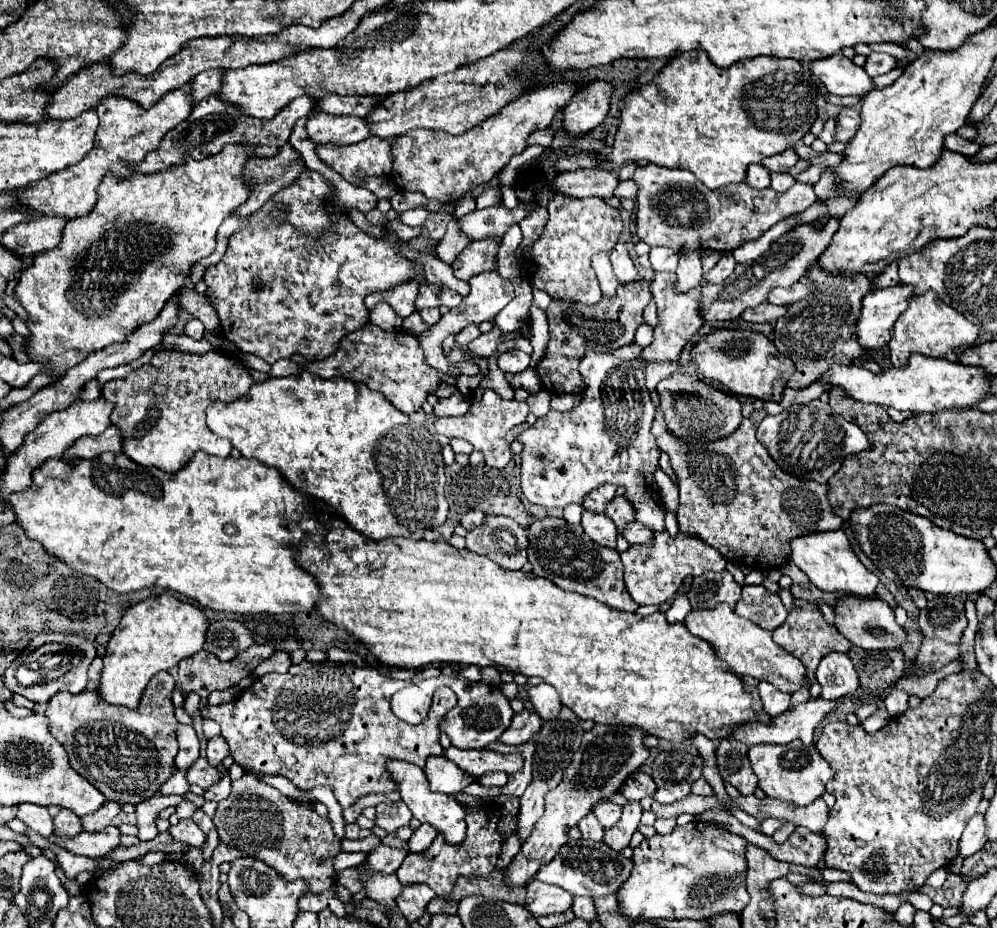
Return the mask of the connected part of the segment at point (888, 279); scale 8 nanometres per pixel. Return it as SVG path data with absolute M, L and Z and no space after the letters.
M892 261L892 265L888 265L882 273L872 277L872 287L874 289L884 289L884 287L892 287L898 285L900 277L898 277L898 261Z

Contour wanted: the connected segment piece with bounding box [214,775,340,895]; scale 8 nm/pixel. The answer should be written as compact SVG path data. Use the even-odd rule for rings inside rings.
M244 775L242 779L232 781L232 793L228 799L224 799L218 805L214 825L218 829L222 843L240 849L244 855L258 857L260 861L270 865L282 877L282 881L288 883L288 881L304 879L308 883L308 889L304 891L304 895L320 895L320 893L332 889L332 885L336 883L332 859L340 853L340 839L334 835L330 819L320 817L310 803L298 803L298 801L282 795L278 789L258 781L252 775Z

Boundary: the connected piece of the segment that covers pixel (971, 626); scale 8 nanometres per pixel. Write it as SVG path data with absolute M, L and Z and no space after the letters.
M966 599L966 617L968 617L968 627L960 641L960 661L962 661L962 671L972 671L978 665L974 655L974 635L976 635L978 619L976 619L976 609L972 599Z

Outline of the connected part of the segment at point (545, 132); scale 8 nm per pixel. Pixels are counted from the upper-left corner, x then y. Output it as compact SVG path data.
M546 127L546 129L542 129L542 131L534 131L534 133L528 137L528 145L538 143L538 145L544 145L544 147L550 147L550 143L554 141L554 135L556 135L556 129L554 129L554 127Z

